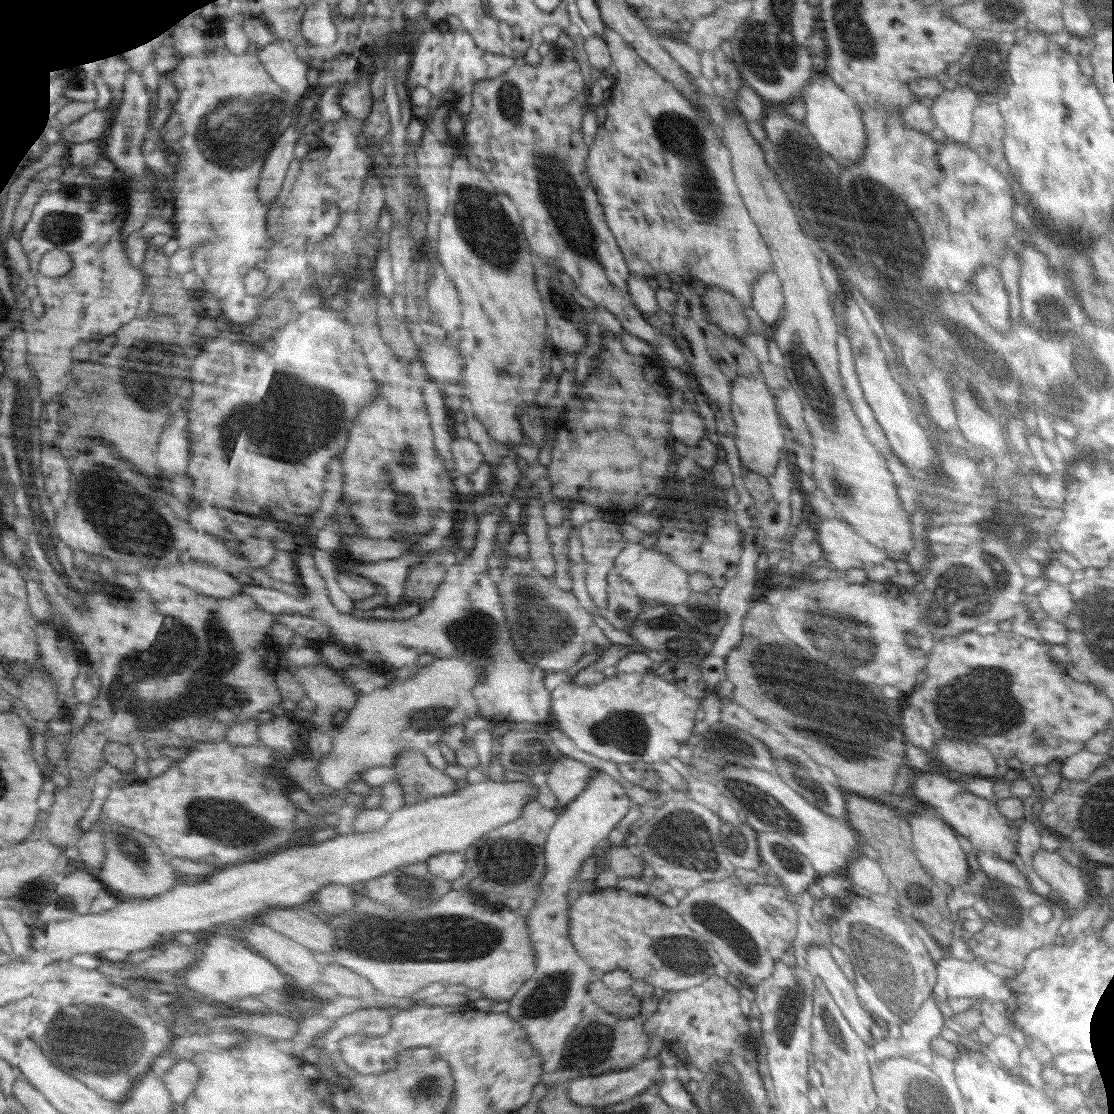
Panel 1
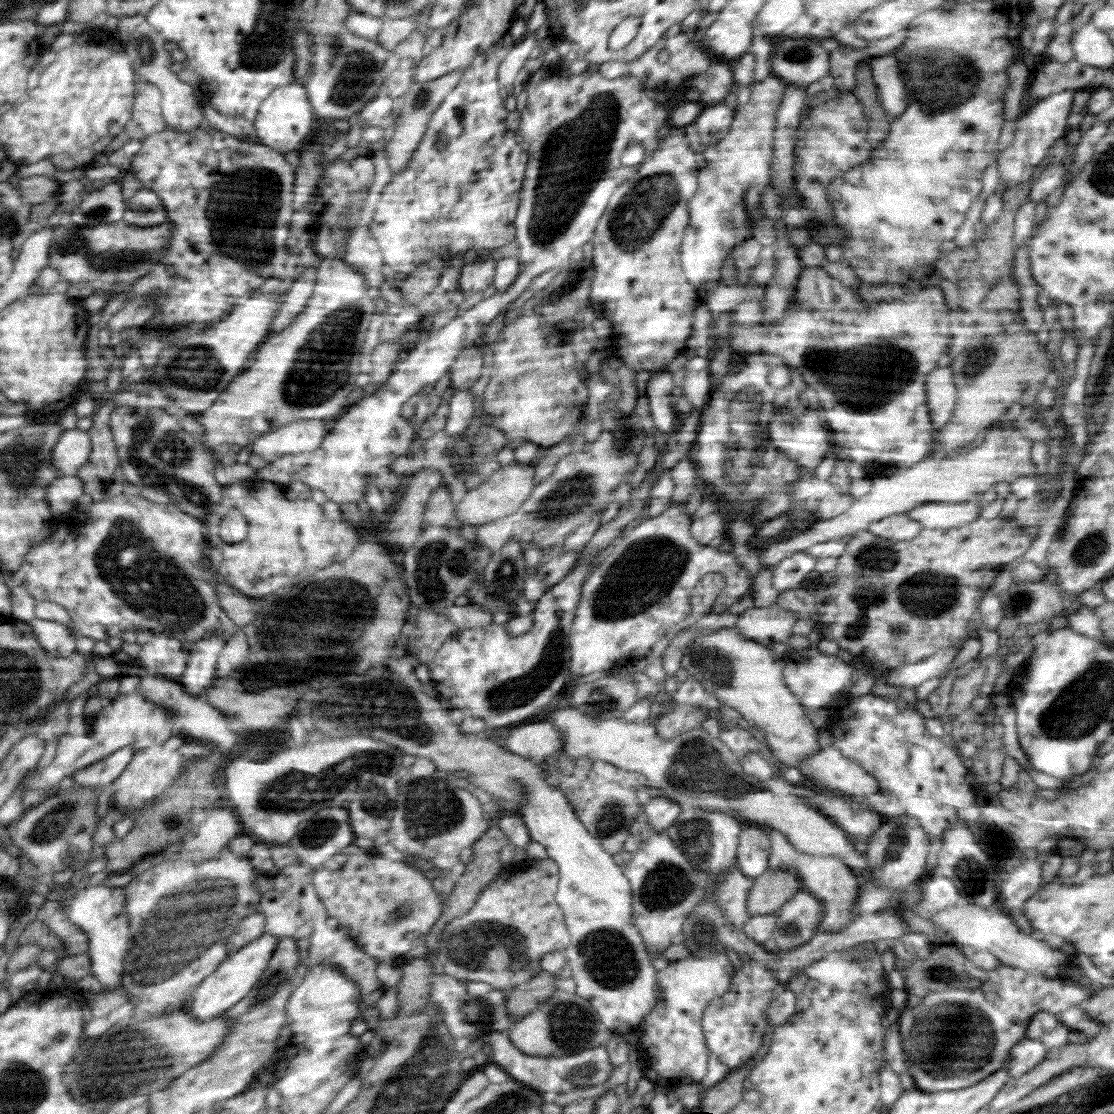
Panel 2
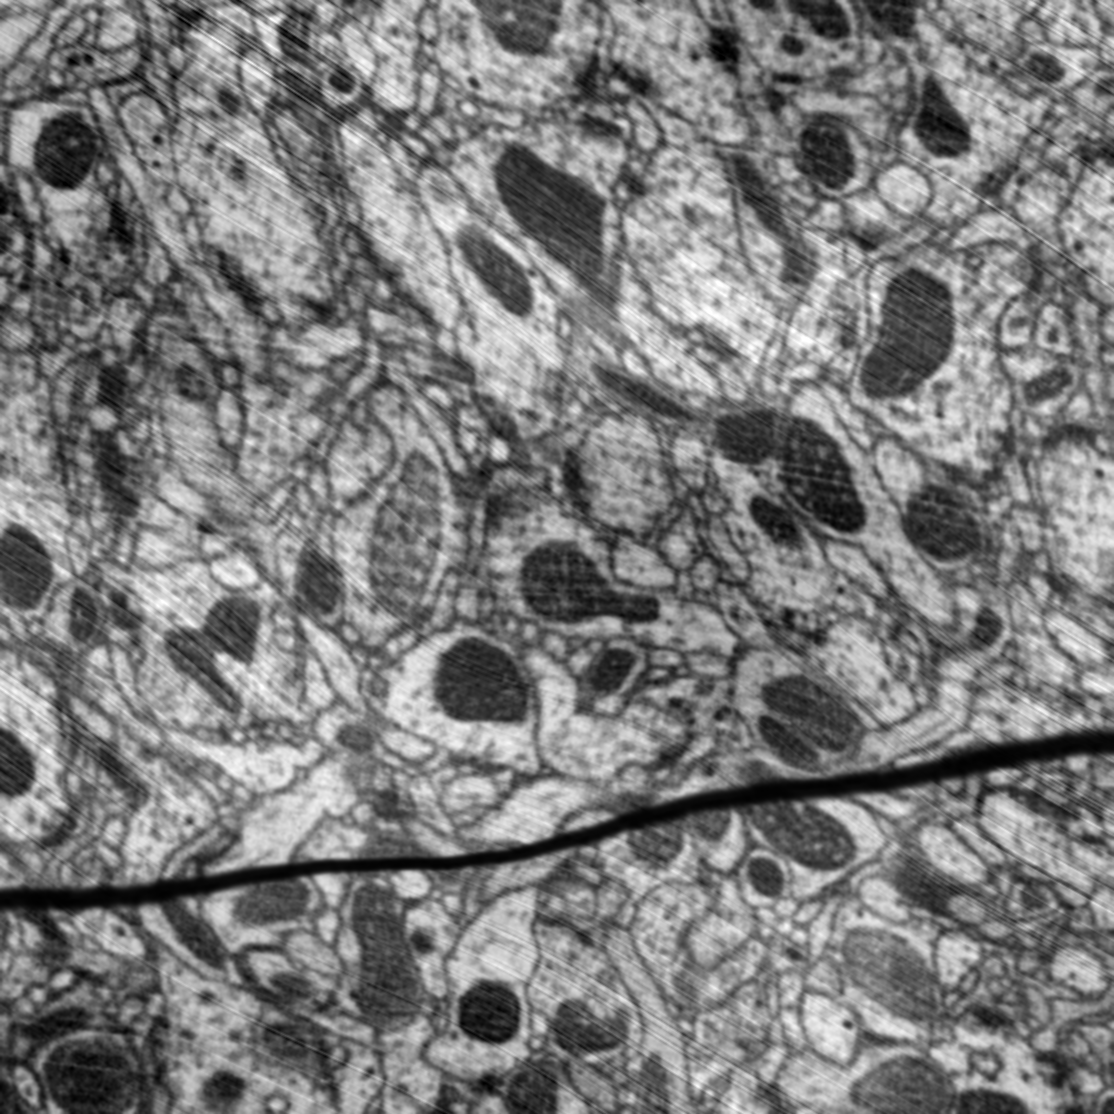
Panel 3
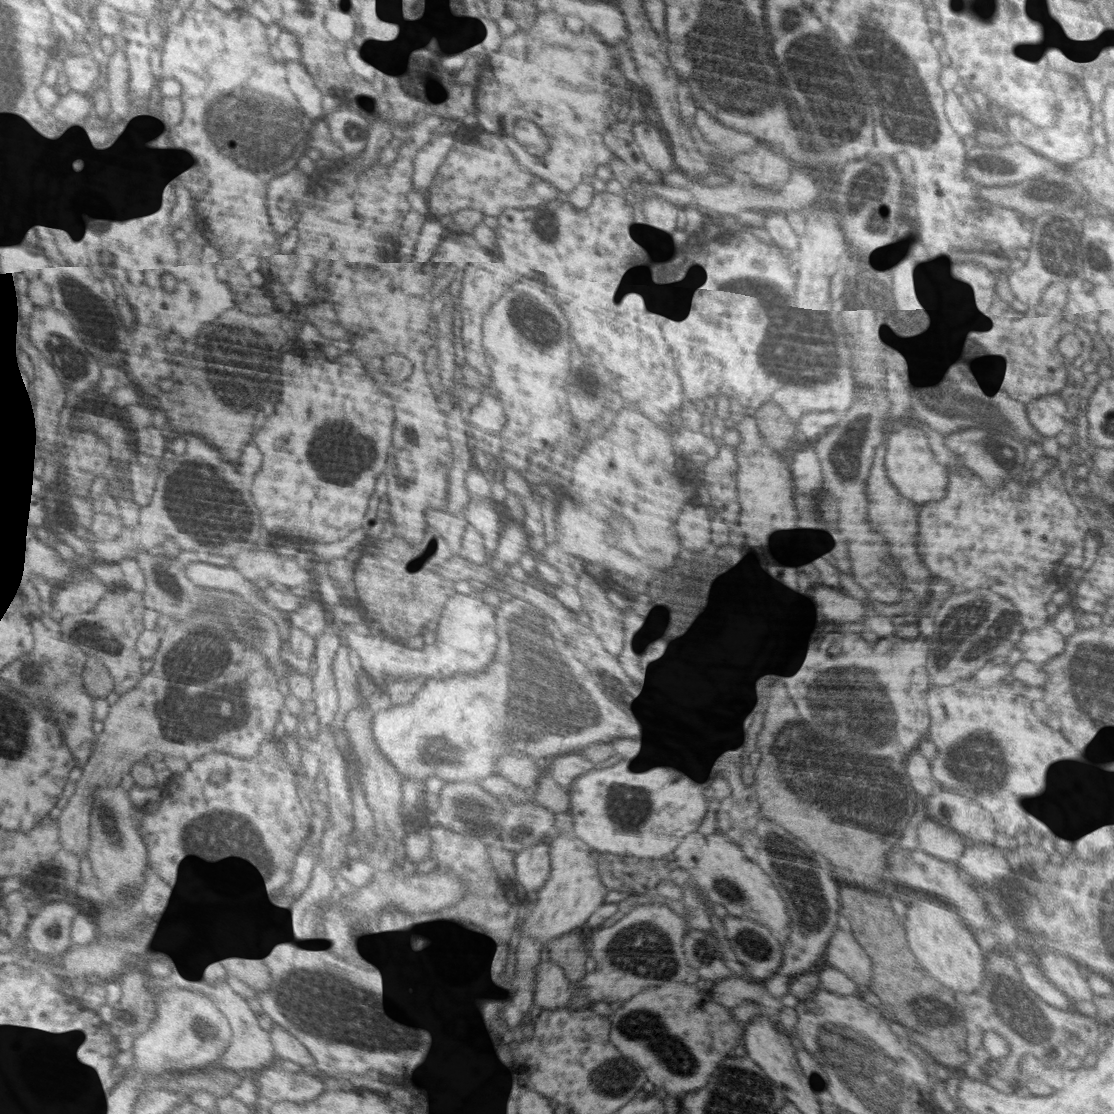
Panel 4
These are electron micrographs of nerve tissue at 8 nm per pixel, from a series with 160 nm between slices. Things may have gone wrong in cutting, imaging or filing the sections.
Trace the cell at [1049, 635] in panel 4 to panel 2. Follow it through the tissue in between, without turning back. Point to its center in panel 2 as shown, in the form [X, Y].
[73, 448]

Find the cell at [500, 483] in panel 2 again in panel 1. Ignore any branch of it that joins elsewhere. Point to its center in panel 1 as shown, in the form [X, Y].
[654, 579]

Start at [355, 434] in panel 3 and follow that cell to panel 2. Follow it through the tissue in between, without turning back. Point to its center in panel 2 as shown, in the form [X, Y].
[802, 439]

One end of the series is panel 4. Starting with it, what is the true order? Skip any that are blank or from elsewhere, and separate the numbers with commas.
4, 1, 2, 3

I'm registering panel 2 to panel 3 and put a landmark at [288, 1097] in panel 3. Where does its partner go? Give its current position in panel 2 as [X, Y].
[790, 1045]

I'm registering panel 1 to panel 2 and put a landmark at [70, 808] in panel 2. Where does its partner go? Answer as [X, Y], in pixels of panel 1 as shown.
[1002, 905]

